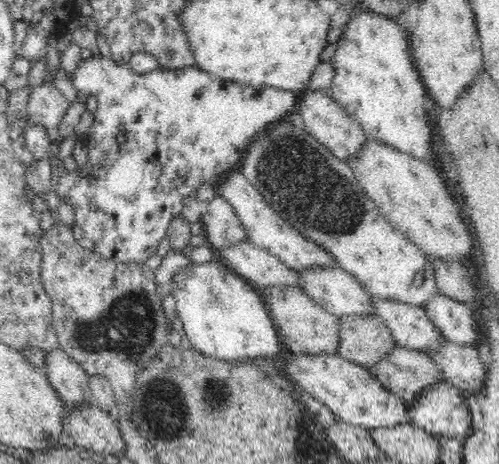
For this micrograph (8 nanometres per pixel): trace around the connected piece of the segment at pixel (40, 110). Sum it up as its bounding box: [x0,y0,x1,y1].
[26,83,69,128]

